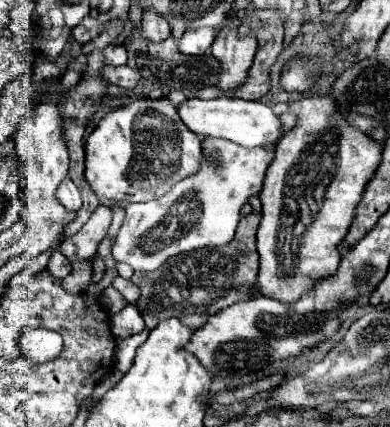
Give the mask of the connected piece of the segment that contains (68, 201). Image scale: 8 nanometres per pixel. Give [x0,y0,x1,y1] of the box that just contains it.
[56,177,82,213]

